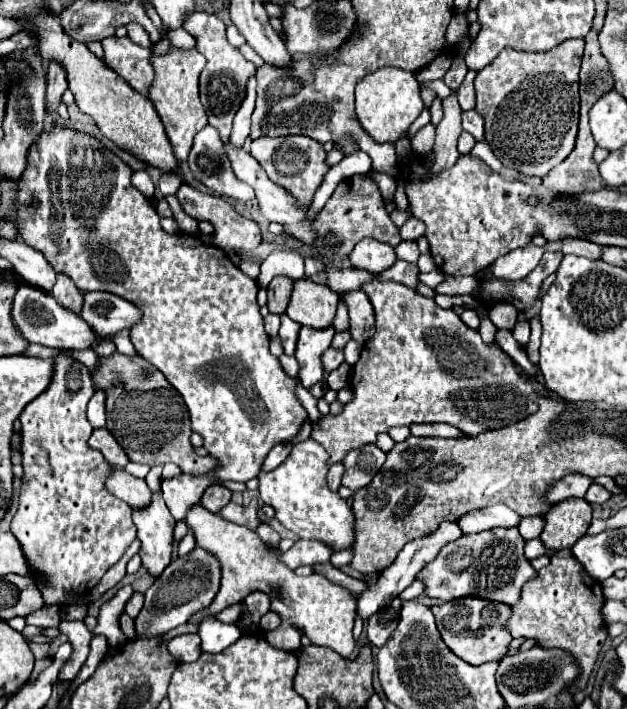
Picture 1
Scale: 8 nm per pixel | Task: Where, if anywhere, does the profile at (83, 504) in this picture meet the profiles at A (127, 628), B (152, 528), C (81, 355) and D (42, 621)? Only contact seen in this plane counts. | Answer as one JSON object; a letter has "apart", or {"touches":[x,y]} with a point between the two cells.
{"A":"apart","B":{"touches":[134,524]},"C":{"touches":[77,360]},"D":{"touches":[52,604]}}

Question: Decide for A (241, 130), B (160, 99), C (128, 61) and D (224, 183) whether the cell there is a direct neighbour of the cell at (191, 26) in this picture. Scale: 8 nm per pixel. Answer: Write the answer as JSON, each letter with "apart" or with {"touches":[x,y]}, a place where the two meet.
{"A":{"touches":[240,105]},"B":{"touches":[198,84]},"C":"apart","D":{"touches":[217,132]}}

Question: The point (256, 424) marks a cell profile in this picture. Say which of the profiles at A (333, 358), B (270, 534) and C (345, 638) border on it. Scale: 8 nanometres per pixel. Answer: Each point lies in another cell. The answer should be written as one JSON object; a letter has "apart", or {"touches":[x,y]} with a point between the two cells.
{"A":"apart","B":"apart","C":{"touches":[189,510]}}

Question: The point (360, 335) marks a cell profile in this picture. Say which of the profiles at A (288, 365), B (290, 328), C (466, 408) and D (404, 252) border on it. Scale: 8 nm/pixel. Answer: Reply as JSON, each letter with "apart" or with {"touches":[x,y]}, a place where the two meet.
{"A":"apart","B":"apart","C":{"touches":[372,313]},"D":"apart"}

